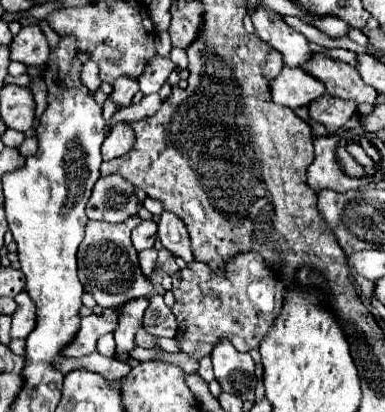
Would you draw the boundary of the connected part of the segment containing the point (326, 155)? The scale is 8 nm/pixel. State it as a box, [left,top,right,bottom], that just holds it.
[308,137,368,193]

